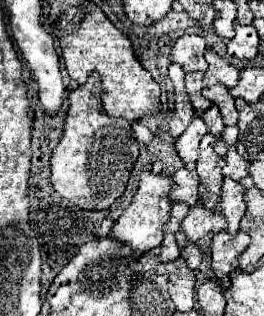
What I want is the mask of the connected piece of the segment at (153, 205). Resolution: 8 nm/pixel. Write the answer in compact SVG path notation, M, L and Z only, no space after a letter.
M143 171L139 179L137 195L133 197L131 205L123 211L123 215L115 221L111 229L111 237L121 243L131 245L137 255L161 245L163 233L165 233L163 227L167 225L167 219L171 219L171 205L173 205L169 199L171 187L173 187L173 179L169 175L163 175L163 173L155 175L151 171Z

